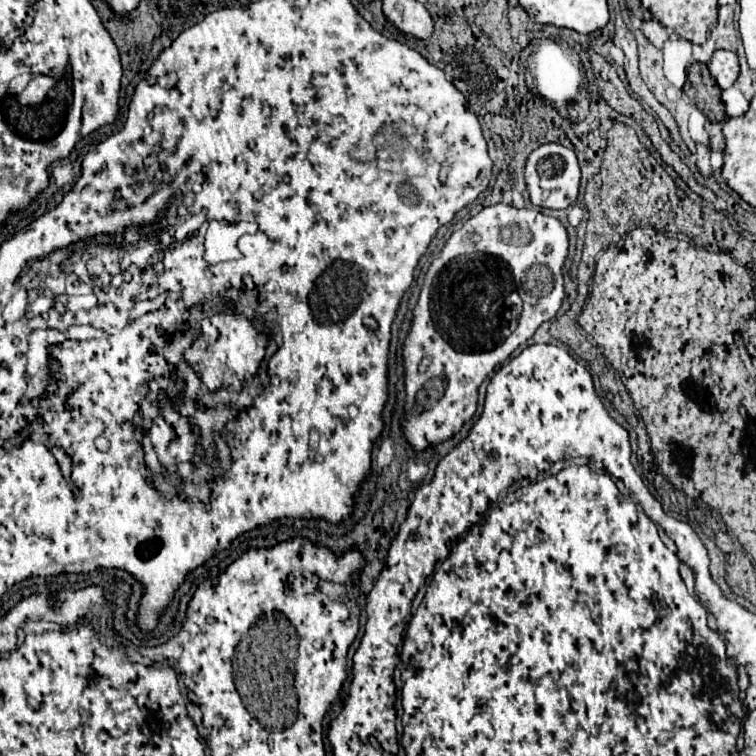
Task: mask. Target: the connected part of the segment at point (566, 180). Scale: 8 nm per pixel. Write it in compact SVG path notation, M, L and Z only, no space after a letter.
M545 143L531 151L525 163L525 185L529 191L531 205L535 207L549 207L549 209L567 209L571 203L575 203L579 195L579 163L577 155L559 145L559 143Z

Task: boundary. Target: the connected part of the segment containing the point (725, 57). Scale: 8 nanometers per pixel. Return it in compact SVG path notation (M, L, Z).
M715 51L707 67L721 89L731 87L739 75L739 61L733 51Z

